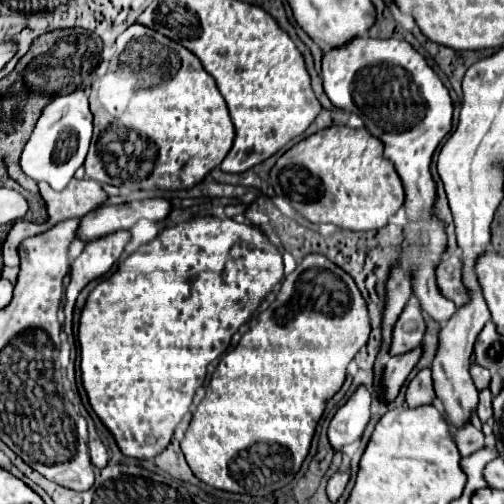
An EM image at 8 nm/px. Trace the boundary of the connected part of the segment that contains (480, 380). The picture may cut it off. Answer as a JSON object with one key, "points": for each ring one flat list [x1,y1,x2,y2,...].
{"points":[[471,366,471,378,473,378,473,382,475,382,475,386,477,386,477,390,485,390,485,388,489,388,489,382,491,382,491,374,489,374,489,370,483,370,481,366]]}

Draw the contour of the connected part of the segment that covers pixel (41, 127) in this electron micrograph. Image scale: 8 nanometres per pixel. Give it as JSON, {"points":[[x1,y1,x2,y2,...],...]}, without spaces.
{"points":[[75,90,71,94,51,100,51,104,43,108,43,114,37,120,37,126,21,154,23,172,35,182,47,182,53,190,63,190,73,178,75,170,83,166,85,152,89,150,91,142,91,132,93,114,89,110,87,94,83,90]]}

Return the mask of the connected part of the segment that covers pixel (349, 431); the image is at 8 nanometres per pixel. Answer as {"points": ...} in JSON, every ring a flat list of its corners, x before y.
{"points":[[359,386,347,404,337,410,329,424,329,442,335,450,361,438,371,416,371,392,365,386]]}

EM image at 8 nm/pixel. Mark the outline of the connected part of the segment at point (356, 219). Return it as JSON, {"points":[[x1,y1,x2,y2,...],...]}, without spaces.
{"points":[[329,126,303,138,279,156,277,164,271,168,269,178,275,194,287,200,303,218,313,224,329,222,345,230,379,230,387,224,389,216,393,216,401,208,405,200,403,184,393,164,383,158,383,144,375,136,371,136,367,128,353,130,347,126]]}

